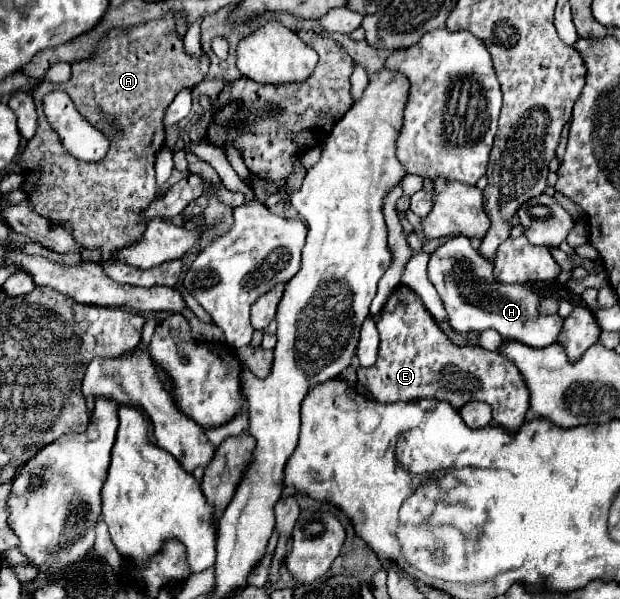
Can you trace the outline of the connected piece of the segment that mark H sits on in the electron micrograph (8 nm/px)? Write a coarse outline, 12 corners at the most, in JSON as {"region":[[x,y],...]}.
{"region":[[465,236],[429,260],[457,332],[495,328],[545,348],[561,316],[539,316],[529,284],[499,284]]}

